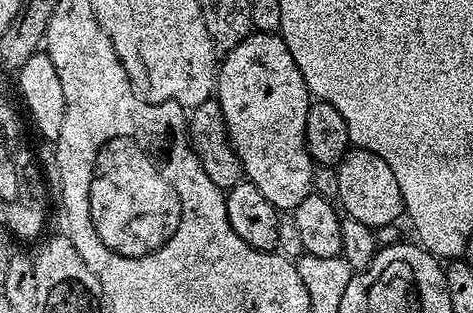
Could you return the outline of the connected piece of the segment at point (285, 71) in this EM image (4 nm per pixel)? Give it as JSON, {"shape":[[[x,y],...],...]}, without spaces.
{"shape":[[[252,32],[244,42],[237,44],[237,48],[229,51],[217,66],[217,101],[225,116],[227,134],[243,165],[246,181],[252,182],[257,192],[261,192],[261,196],[265,196],[276,210],[294,212],[297,204],[313,193],[311,177],[315,166],[305,140],[307,109],[311,107],[313,98],[293,56],[289,56],[283,37],[278,33]]]}

